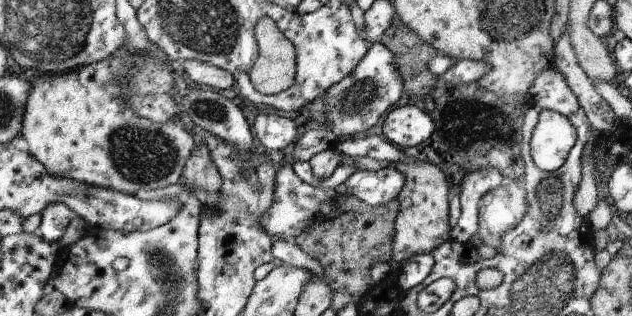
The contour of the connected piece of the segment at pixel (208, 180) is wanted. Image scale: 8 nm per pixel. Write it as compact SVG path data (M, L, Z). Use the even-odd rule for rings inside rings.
M205 143L195 148L194 155L187 160L186 172L183 172L180 182L191 192L194 192L193 189L204 189L209 194L220 191L223 183L221 171L214 164Z

